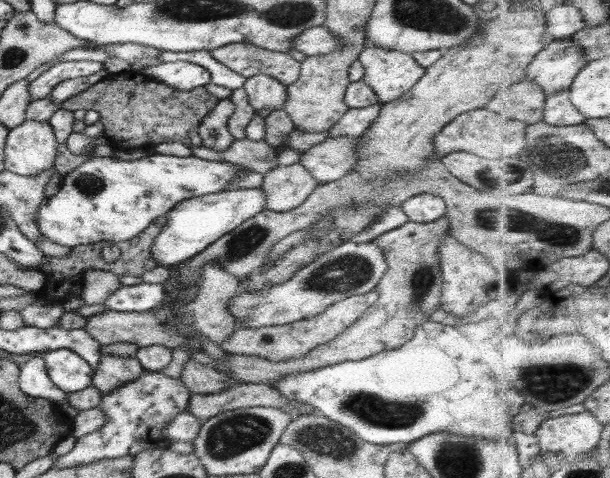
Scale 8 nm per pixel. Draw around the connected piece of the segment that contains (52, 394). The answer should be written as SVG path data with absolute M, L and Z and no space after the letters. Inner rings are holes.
M33 354L30 360L19 365L19 370L20 390L24 394L48 399L62 409L62 404L67 400L68 394L52 383L52 378L46 373L47 368L43 354L40 356Z

